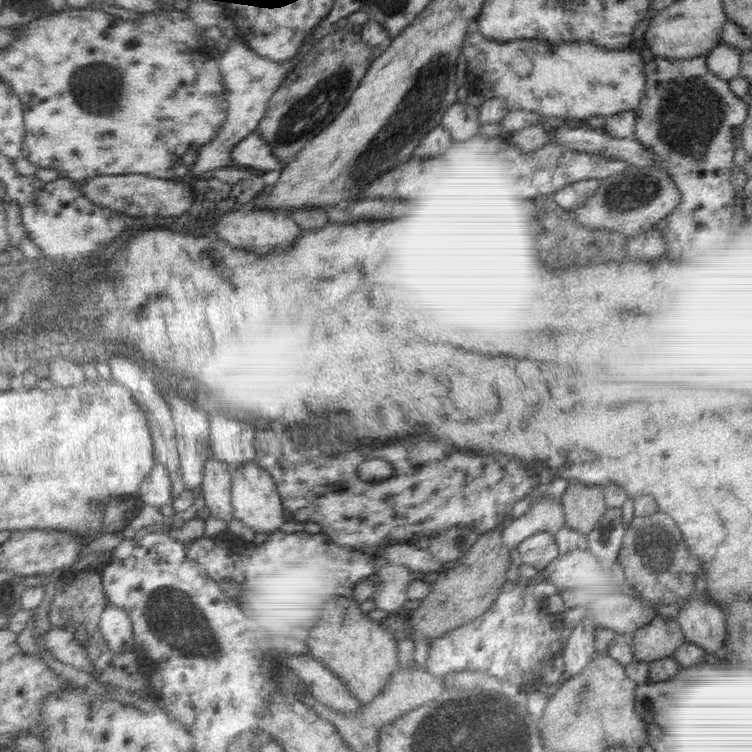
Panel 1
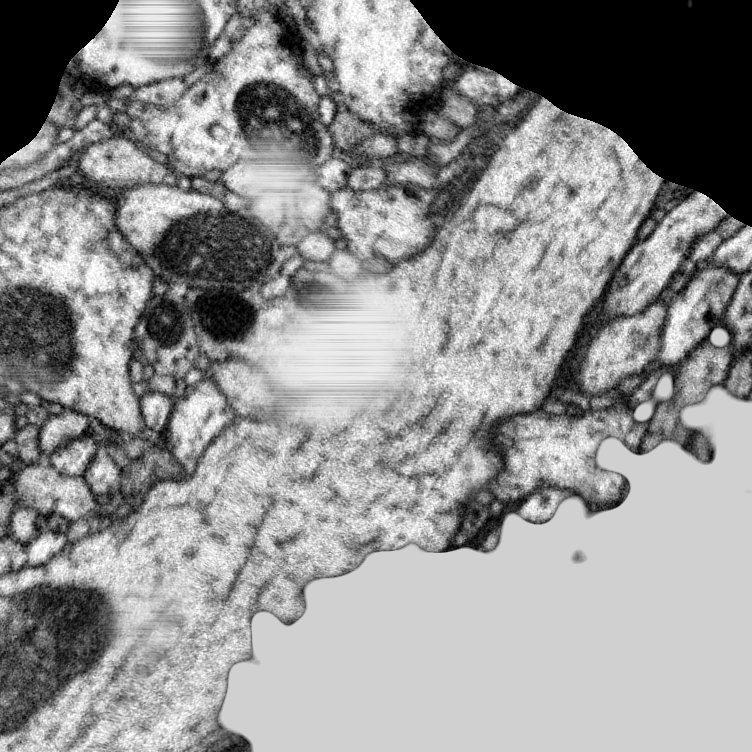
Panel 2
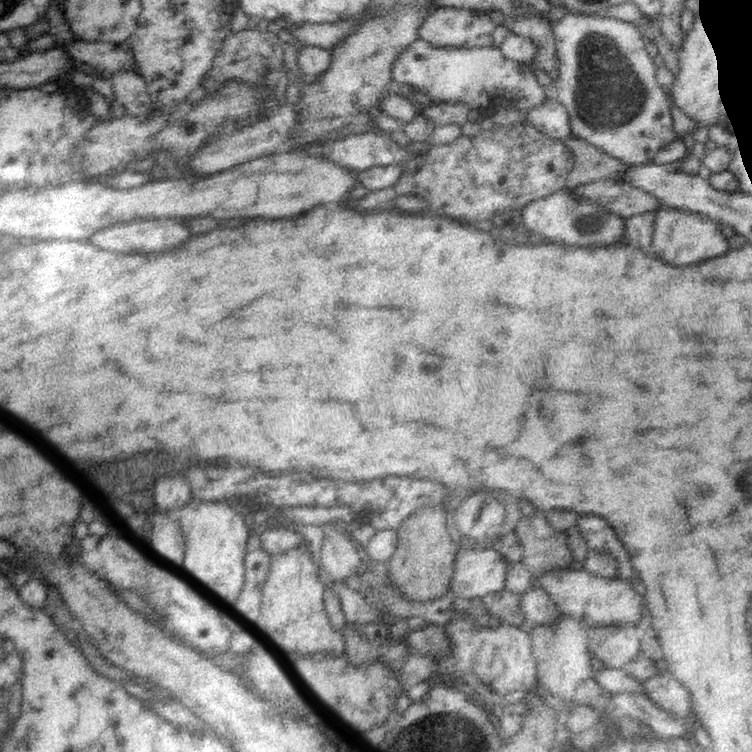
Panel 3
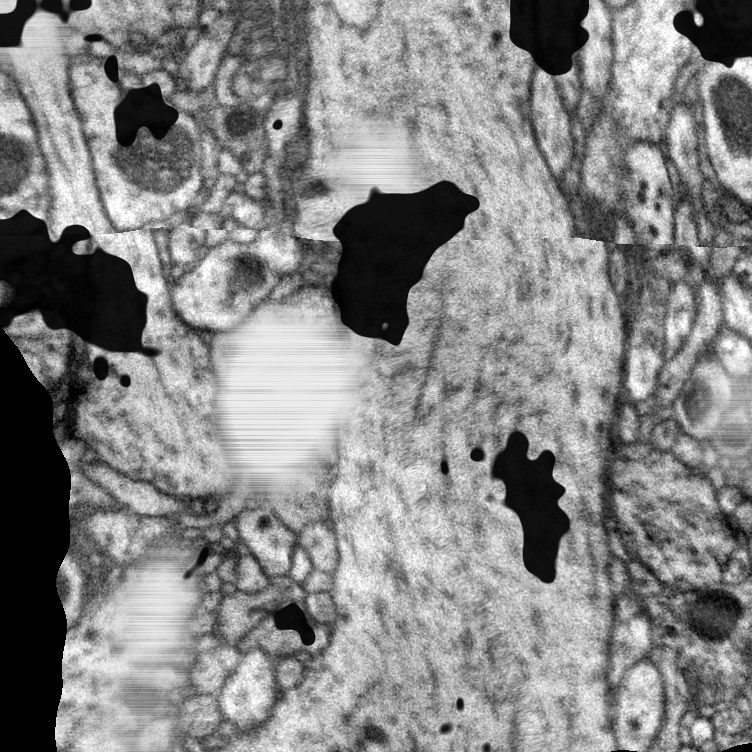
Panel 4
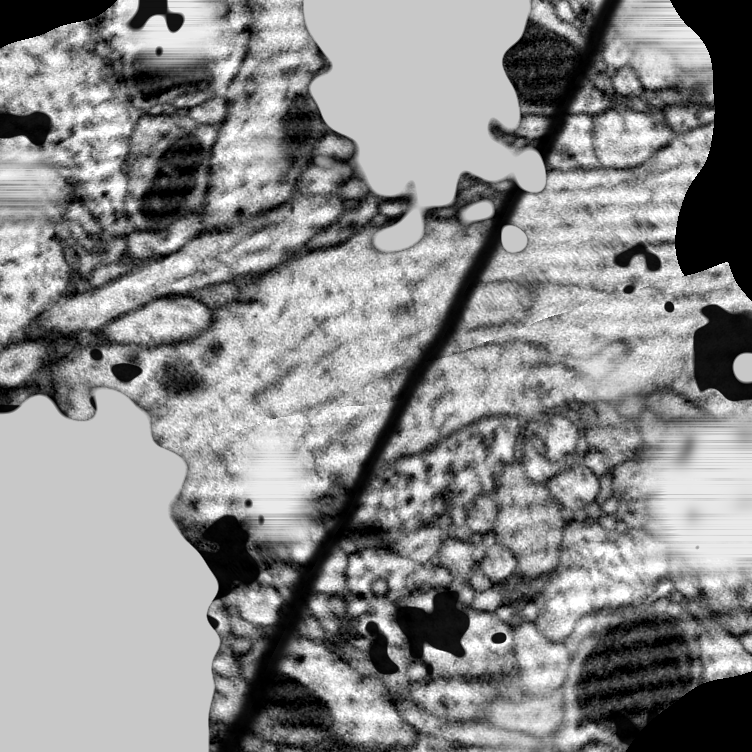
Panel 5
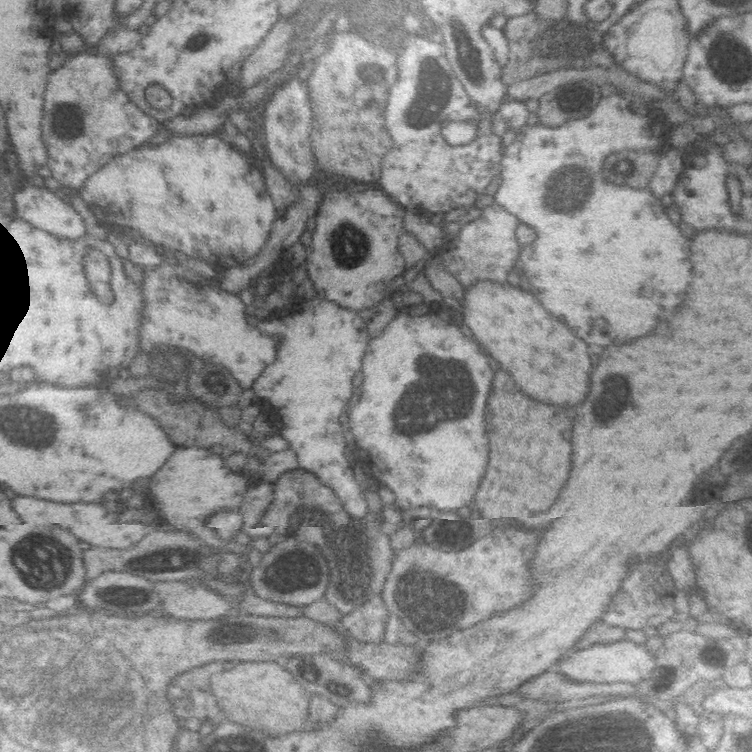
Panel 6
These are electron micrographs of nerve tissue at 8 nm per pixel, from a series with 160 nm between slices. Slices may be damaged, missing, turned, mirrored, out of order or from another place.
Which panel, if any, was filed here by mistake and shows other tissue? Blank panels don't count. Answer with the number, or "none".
6

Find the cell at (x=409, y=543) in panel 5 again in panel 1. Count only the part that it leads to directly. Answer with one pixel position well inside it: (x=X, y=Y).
(x=403, y=553)

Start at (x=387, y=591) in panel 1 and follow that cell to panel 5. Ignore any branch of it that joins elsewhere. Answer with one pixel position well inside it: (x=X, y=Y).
(x=457, y=556)

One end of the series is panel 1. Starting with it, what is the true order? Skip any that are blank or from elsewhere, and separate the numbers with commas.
1, 5, 3, 4, 2

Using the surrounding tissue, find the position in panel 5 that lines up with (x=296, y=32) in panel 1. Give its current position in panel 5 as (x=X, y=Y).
(x=101, y=138)

